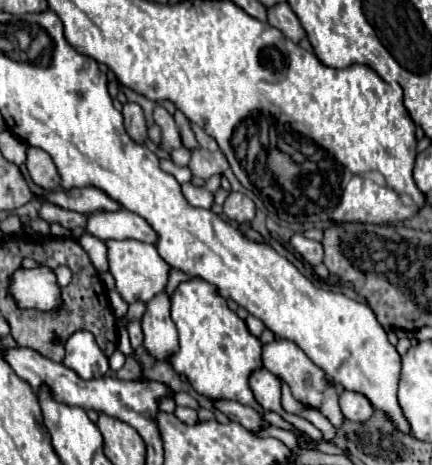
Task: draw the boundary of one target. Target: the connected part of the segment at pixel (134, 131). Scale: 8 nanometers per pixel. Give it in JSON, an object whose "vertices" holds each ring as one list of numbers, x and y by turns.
{"vertices":[[126,102,124,104,124,124,126,124,126,130,128,134,142,144,142,140,146,138,146,122,144,122,144,110,140,108,140,104,136,102]]}

